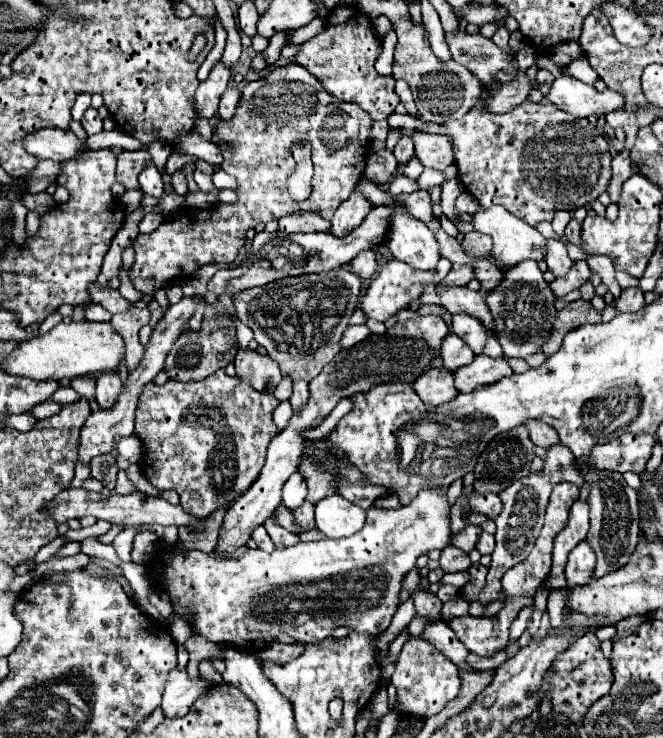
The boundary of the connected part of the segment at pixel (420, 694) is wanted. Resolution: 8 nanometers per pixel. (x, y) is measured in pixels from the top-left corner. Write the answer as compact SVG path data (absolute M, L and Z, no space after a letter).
M410 637L404 643L390 683L398 691L400 713L414 713L422 717L432 717L440 713L460 691L458 667L450 659L446 659L434 645L420 637Z

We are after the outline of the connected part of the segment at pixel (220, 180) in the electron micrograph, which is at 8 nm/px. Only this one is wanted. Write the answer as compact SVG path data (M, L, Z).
M219 170L218 172L214 173L211 177L214 187L217 189L234 190L237 188L237 182L235 181L235 179L222 170Z

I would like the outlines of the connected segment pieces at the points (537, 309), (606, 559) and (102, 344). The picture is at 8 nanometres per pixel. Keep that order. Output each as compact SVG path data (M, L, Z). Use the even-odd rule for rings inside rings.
M522 261L520 265L506 269L506 277L494 291L486 295L486 301L496 321L494 337L500 341L506 357L526 359L548 341L556 315L556 297L534 261Z
M584 469L584 479L592 487L588 503L590 503L590 531L588 531L588 543L592 545L592 551L596 553L596 569L594 577L600 579L628 563L628 557L632 555L632 549L636 549L640 541L640 507L638 507L638 495L636 491L624 481L622 473L614 471L596 471L596 469Z
M58 323L50 333L18 343L10 357L2 363L2 369L10 375L22 375L30 379L72 379L88 373L100 373L116 369L124 359L126 345L120 333L110 323Z

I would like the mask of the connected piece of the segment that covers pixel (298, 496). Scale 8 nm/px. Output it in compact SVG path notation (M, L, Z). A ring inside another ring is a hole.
M296 471L296 473L292 473L292 477L288 479L288 483L286 483L284 489L282 489L282 503L284 503L290 511L294 511L294 509L298 509L298 507L304 503L306 493L308 493L308 487L306 487L304 475Z

